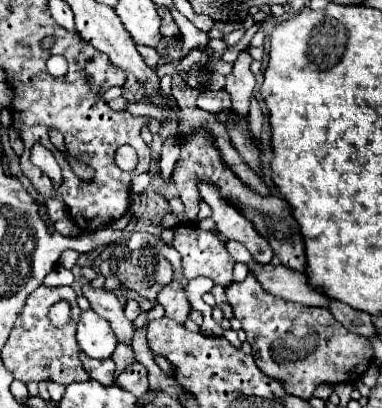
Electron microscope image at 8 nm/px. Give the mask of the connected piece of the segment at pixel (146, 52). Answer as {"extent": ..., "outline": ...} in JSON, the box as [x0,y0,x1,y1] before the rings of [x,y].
{"extent":[137,45,159,67],"outline":[[[137,45],[137,51],[141,53],[141,57],[145,59],[145,63],[149,67],[155,67],[157,61],[159,61],[159,53],[153,49],[153,47],[145,47],[145,45]]]}

